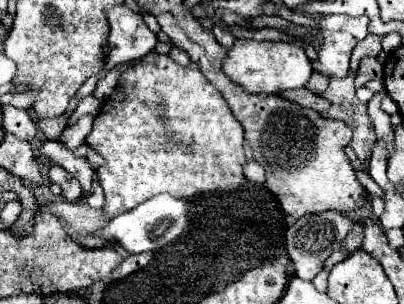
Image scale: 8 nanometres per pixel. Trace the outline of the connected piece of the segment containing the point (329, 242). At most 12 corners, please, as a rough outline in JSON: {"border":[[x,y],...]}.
{"border":[[305,215],[287,229],[295,275],[313,281],[353,221]]}

